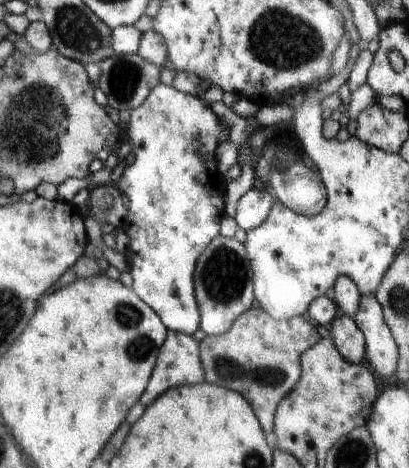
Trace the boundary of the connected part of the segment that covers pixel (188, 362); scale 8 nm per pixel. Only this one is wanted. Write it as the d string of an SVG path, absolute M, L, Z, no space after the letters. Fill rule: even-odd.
M168 330L166 339L161 345L151 378L138 402L141 402L143 406L149 406L166 390L205 382L205 371L200 359L199 343L193 335L189 336L188 334Z

